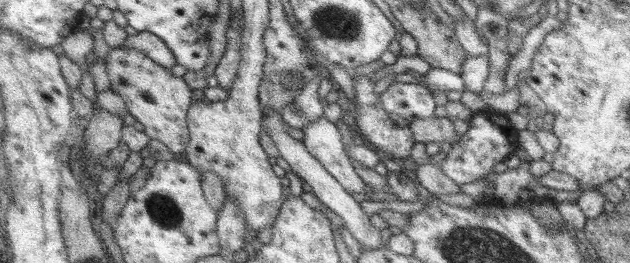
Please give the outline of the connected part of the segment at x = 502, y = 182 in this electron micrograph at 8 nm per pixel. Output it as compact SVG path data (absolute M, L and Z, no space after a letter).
M521 161L515 169L505 169L502 173L488 172L483 178L494 184L494 197L500 203L512 205L518 199L521 189L530 189L538 198L549 198L560 202L575 202L578 193L573 191L554 191L548 187L542 187L529 172L529 162Z

